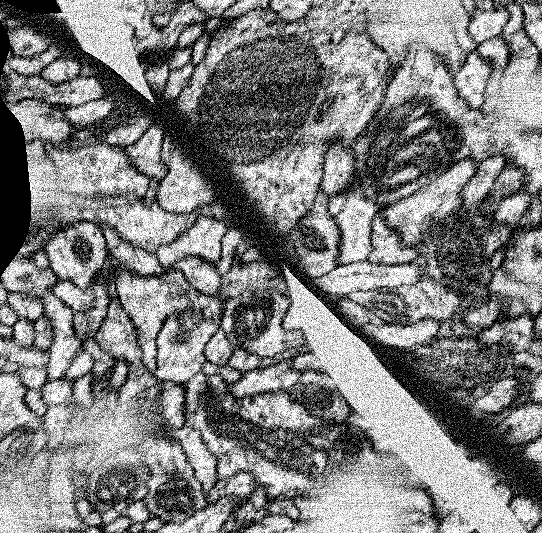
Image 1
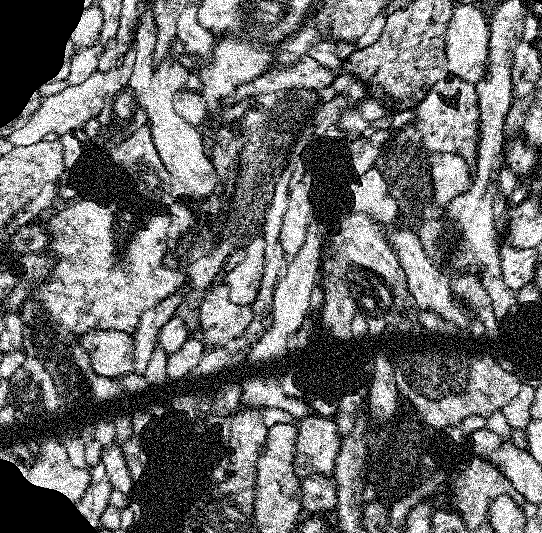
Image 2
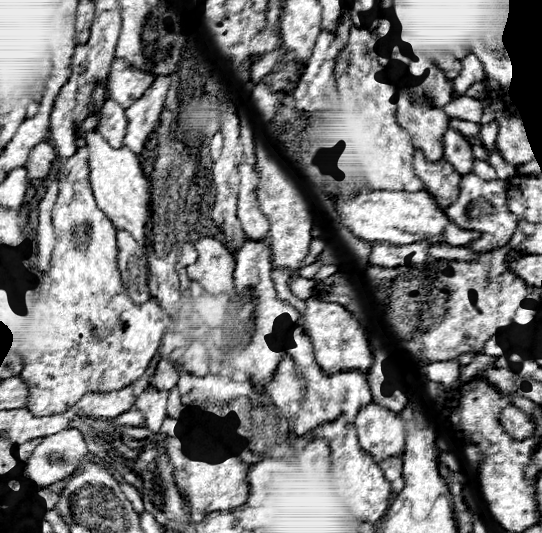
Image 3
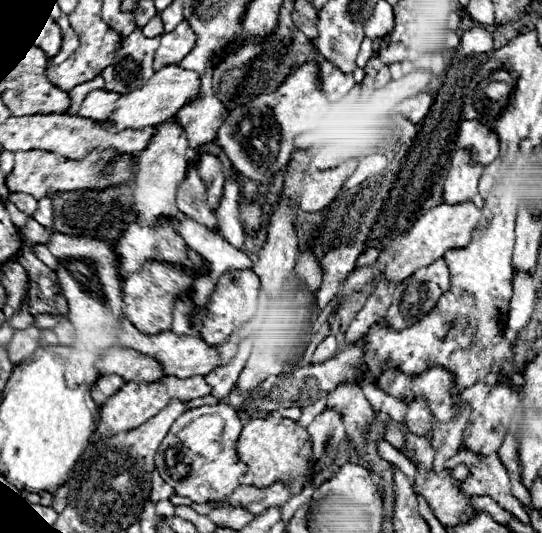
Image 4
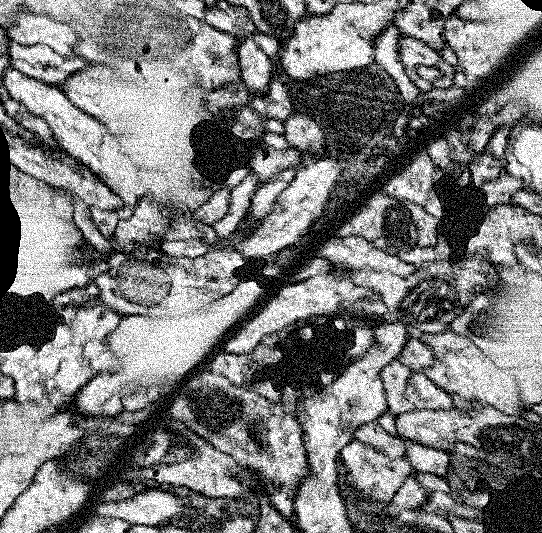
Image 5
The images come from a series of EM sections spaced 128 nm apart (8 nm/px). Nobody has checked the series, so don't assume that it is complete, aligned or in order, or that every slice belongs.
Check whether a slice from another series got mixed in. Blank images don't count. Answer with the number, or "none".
none

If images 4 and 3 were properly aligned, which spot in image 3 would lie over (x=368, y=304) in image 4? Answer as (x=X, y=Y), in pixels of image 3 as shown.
(x=172, y=299)

